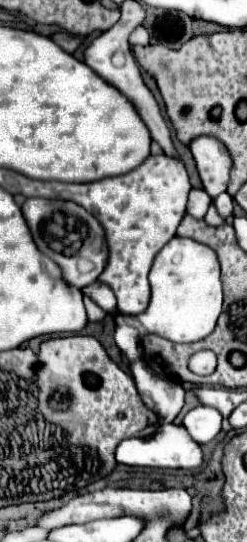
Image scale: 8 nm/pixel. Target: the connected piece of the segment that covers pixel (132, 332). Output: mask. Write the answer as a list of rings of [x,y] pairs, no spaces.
[[[184,237],[170,239],[154,259],[154,265],[150,269],[150,287],[152,299],[148,309],[140,315],[130,317],[118,313],[116,297],[110,287],[96,281],[82,289],[82,293],[90,297],[98,307],[114,315],[116,345],[128,357],[128,361],[140,359],[140,341],[150,333],[174,343],[194,343],[214,331],[218,315],[222,311],[222,282],[218,257],[208,245]]]

